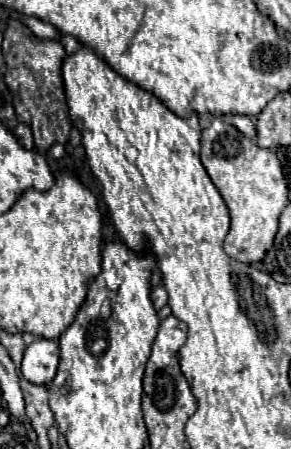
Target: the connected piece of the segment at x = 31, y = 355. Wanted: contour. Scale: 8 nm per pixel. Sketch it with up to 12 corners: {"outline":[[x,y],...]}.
{"outline":[[36,337],[20,367],[34,385],[50,385],[56,375],[56,341]]}

